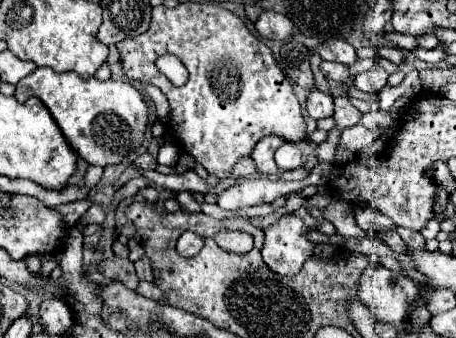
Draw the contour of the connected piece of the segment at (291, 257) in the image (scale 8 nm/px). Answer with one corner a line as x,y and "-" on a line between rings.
297,216
279,218
279,222
265,230
263,260
279,276
295,276
303,262
313,256
313,242
305,236
305,224

